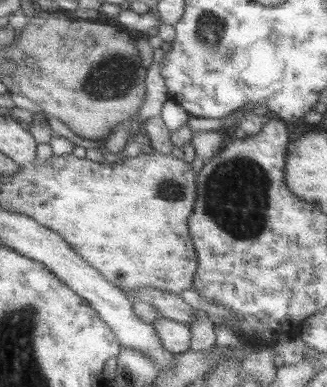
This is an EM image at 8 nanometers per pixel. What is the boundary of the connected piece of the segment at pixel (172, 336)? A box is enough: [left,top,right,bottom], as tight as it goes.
[154,317,194,355]

